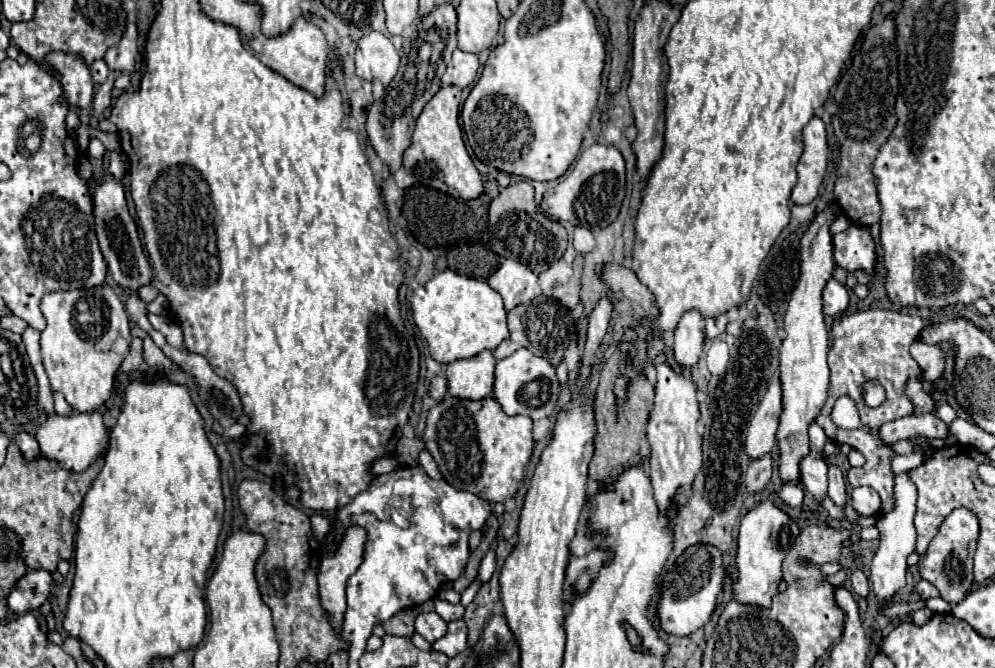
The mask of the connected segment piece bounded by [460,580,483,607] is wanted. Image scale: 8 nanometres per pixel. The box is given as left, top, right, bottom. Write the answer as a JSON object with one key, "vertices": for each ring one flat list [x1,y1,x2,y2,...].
{"vertices":[[474,580,470,584,470,586,461,594,461,605,463,605,464,607,468,606,473,601,473,598,475,597,476,593,482,585,482,582]]}

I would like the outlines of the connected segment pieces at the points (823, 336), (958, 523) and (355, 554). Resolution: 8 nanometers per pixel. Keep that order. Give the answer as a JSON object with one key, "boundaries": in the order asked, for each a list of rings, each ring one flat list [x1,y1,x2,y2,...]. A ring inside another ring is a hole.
{"boundaries":[[[833,204,819,212,801,238,801,278,791,294,789,308,785,312,785,340,779,348,779,372,783,388,783,412,779,416,779,428,776,439,779,442,779,476,783,482,801,482,801,460,811,452,807,428,819,416,829,388,829,366,827,366,827,326,823,322,823,300,821,292,831,278,835,268,833,262,833,242,829,226,839,214,839,208]],[[957,508,943,520,937,536,929,544,925,558,919,562,921,578,931,582,939,590,939,596,949,604,957,604,959,600,963,600,963,596,967,596,969,590,975,586,975,582,973,582,973,554,975,554,977,538,979,538,977,516,967,508]],[[349,526,335,550,333,556,321,560,317,574,319,596,323,608,331,616,331,626,335,632,341,630,343,612,345,612,345,582,363,562,367,534,361,526]]]}

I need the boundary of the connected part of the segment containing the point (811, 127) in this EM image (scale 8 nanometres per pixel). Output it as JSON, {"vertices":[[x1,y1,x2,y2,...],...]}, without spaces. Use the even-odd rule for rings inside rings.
{"vertices":[[813,118,803,128,803,156,797,164,797,184,793,188,791,200,795,204,809,204,817,194,823,182,829,162,827,132,821,118]]}

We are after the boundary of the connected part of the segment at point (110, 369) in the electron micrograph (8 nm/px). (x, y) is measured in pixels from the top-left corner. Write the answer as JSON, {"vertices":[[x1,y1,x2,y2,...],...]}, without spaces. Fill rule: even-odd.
{"vertices":[[103,284,99,288,49,292,41,300,41,312,47,320,47,326,41,332,41,356,43,356,43,366,47,370,51,388,59,390,69,402,69,406,77,412,101,410,105,402,111,398,113,376,131,348,129,318,127,318,121,298,109,284]]}

